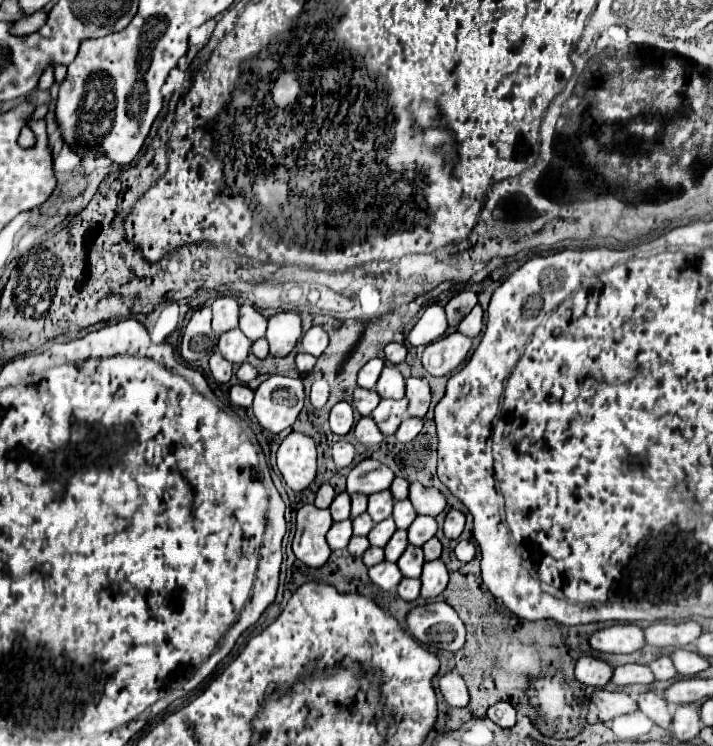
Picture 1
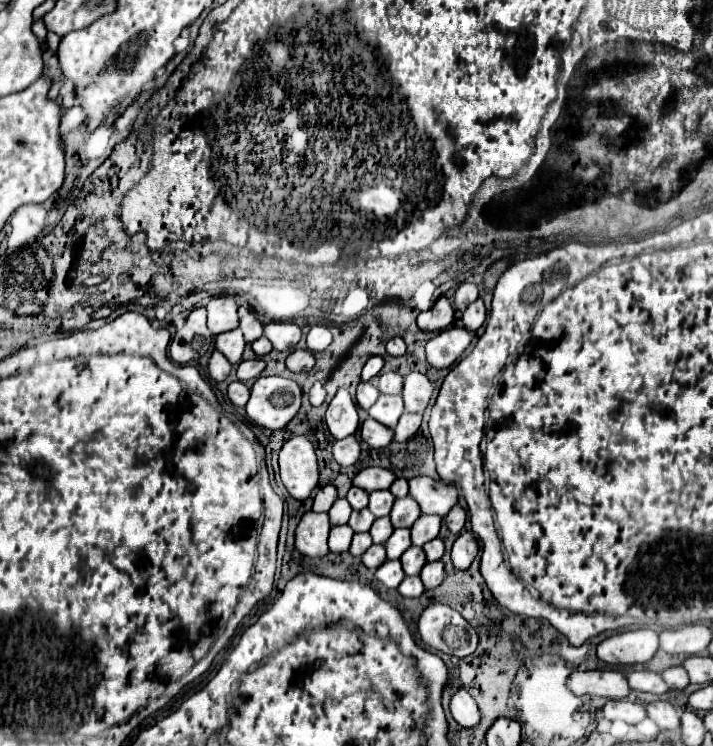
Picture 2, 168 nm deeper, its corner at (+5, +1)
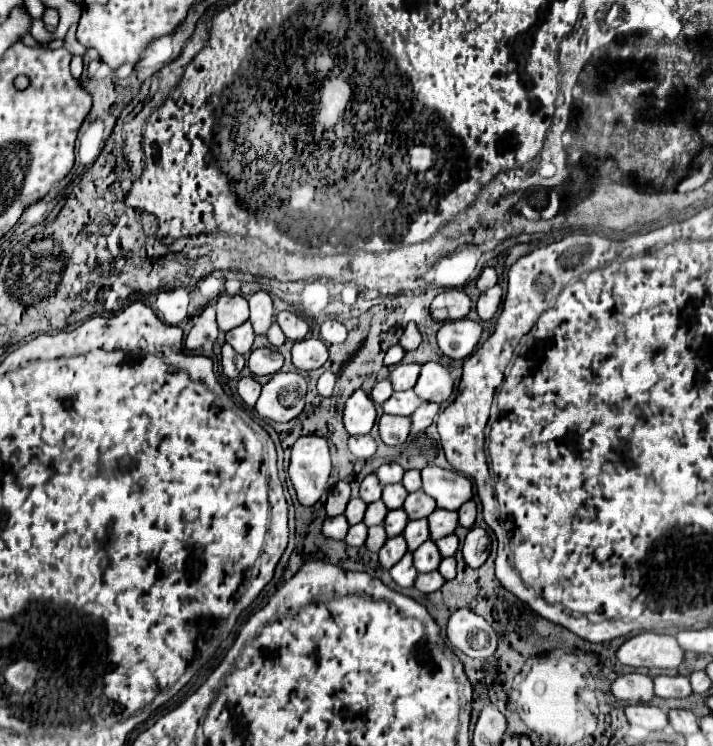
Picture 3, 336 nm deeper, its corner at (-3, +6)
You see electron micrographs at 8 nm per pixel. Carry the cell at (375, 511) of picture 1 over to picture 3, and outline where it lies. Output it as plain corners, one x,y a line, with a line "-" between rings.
389,484
383,488
383,502
385,506
391,510
391,508
401,508
403,502
407,498
407,490
403,488
403,484

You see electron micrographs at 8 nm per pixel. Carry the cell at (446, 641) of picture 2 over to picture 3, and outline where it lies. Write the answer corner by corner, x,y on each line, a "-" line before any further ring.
455,610
447,622
447,640
471,658
485,660
497,648
495,630
471,610

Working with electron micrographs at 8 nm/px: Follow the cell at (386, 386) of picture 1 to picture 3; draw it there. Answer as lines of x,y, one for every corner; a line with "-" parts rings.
397,364
393,366
389,380
395,390
411,390
417,382
419,370
421,370
419,364

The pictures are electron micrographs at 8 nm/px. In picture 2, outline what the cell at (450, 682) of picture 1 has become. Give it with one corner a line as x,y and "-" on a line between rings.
459,689
459,691
451,697
451,715
453,715
453,719
455,719
463,729
473,729
473,727
477,727
479,721
481,721
479,707
477,707
475,699
473,699
465,689

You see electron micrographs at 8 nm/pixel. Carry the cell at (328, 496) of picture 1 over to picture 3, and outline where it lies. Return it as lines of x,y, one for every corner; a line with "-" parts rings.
337,482
331,492
329,492
329,498
327,498
327,516
339,516
345,512
345,506
349,502
349,494
351,494
351,488
347,482

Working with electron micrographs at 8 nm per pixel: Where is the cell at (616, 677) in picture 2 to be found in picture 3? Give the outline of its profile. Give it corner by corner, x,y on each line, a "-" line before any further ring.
631,672
631,674
621,674
613,684
611,684
611,694
617,700
625,702
649,702
653,694
653,680
647,674
641,672

